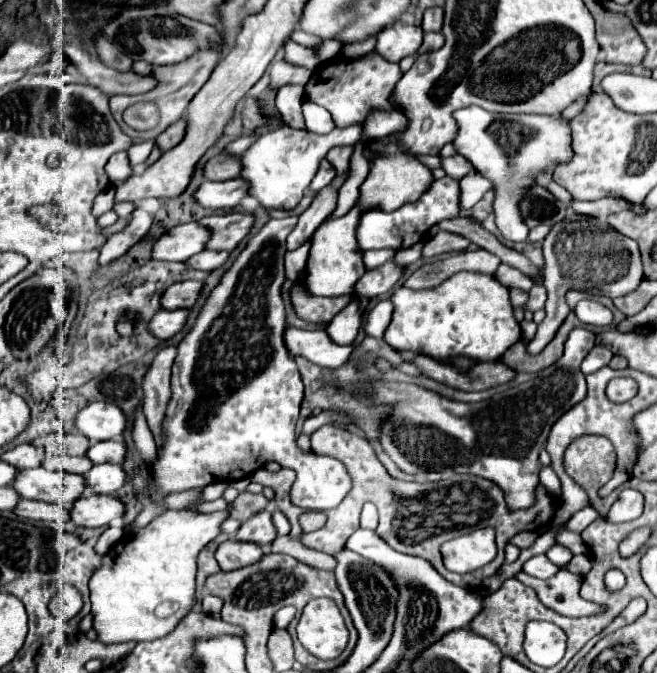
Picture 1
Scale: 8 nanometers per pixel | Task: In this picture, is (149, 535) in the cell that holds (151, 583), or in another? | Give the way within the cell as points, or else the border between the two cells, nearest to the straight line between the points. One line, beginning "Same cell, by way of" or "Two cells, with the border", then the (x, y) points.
Same cell, by way of (148, 582)

